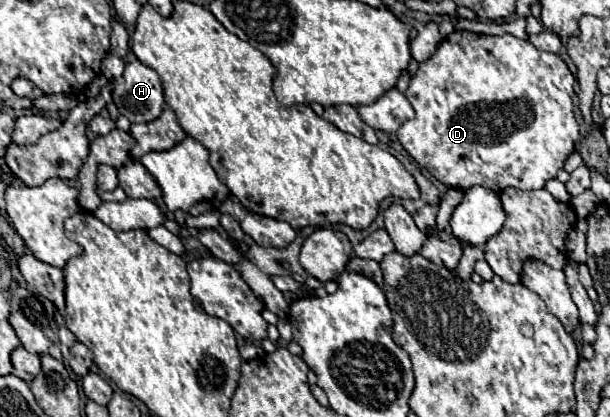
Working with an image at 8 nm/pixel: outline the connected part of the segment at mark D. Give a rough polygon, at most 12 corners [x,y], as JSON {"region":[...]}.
{"region":[[453,31],[411,79],[407,153],[447,187],[543,189],[575,77]]}

